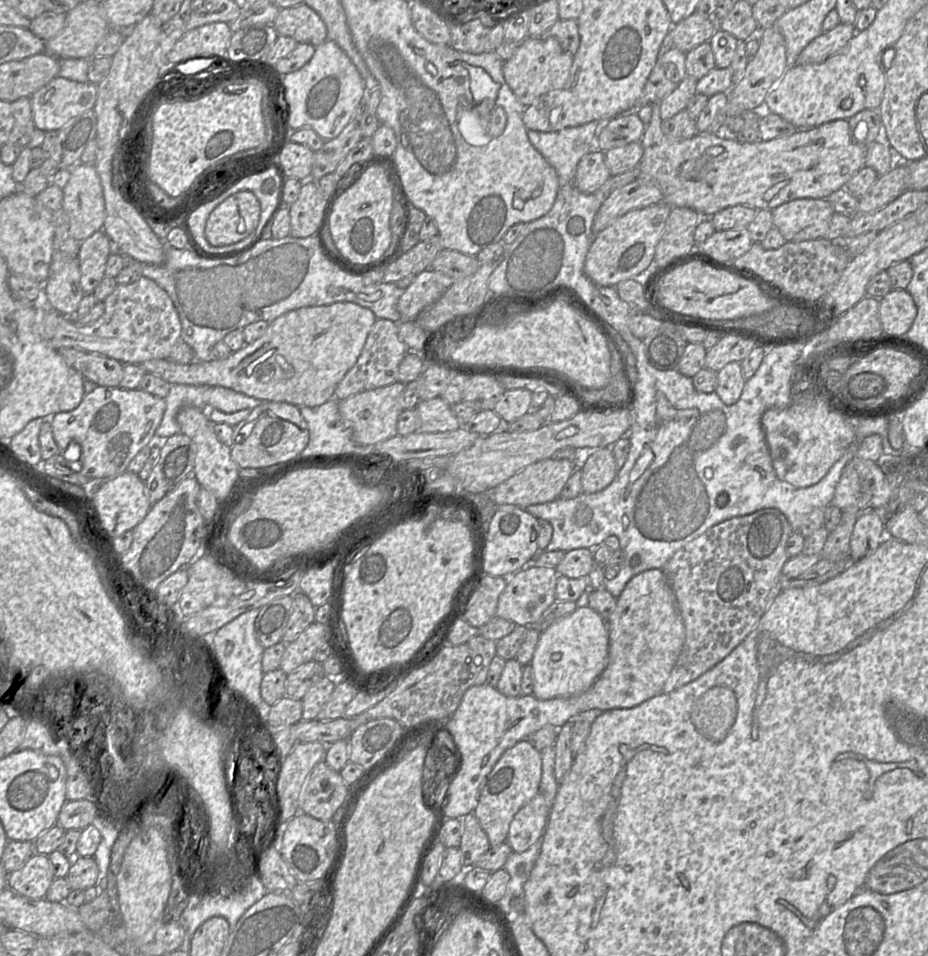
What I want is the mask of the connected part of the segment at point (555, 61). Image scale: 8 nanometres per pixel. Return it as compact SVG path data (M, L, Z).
M542 35L528 36L518 45L515 54L503 63L503 75L506 83L514 92L518 101L528 107L543 94L560 91L570 76L573 55L565 51L555 37Z

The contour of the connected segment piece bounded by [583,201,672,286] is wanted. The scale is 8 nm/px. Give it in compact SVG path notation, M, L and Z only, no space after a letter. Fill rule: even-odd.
M661 201L631 210L618 217L594 236L584 262L585 275L600 286L616 286L645 270L654 258L671 206Z

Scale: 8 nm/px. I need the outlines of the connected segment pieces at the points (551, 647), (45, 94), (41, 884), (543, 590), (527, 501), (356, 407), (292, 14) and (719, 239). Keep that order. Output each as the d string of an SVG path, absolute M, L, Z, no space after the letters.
M582 605L540 633L530 665L533 669L533 696L540 700L567 698L586 692L608 664L609 631L602 616Z
M56 76L30 96L35 128L58 131L71 119L94 108L97 85Z
M34 853L20 869L7 875L6 885L21 896L39 900L45 898L54 878L49 857Z
M529 564L507 579L507 586L501 593L496 617L512 621L518 626L534 625L556 600L558 572L555 567Z
M548 458L525 467L519 473L499 484L492 492L497 505L513 504L523 509L534 504L551 502L559 498L567 480L575 470L575 464L569 459Z
M395 383L364 391L346 400L339 401L339 412L344 423L352 430L354 440L361 446L375 446L377 443L396 436L397 423L403 411L403 393L406 384Z
M304 3L280 9L272 25L279 35L291 37L298 43L319 46L328 39L325 23Z
M747 227L715 231L698 248L705 255L721 262L733 262L745 254L753 242Z

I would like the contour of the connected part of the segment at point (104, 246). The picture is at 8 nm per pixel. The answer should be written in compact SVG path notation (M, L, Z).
M103 230L96 231L80 243L78 261L81 271L80 284L84 294L94 293L105 277L106 263L115 250Z

